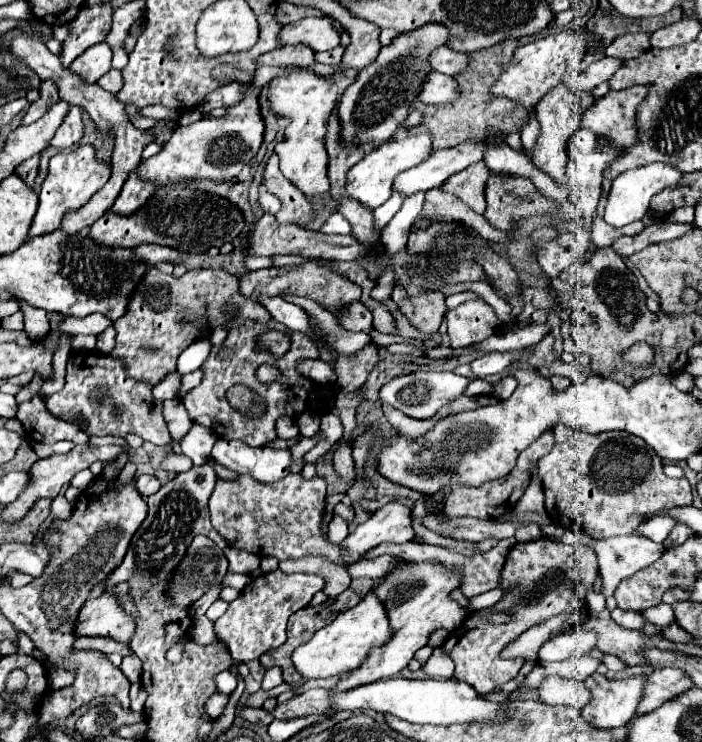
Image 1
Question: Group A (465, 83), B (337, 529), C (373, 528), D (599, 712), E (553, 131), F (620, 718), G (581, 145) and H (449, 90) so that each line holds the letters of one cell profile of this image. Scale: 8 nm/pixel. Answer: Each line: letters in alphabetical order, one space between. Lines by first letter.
A
B
C
D F
E
G
H

